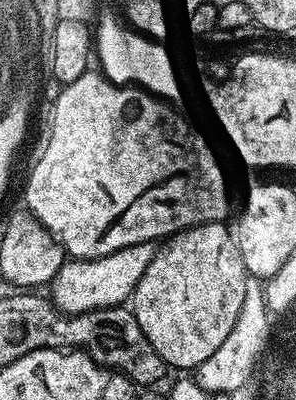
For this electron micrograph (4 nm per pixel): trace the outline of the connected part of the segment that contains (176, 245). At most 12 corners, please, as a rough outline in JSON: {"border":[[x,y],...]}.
{"border":[[221,222],[152,253],[131,311],[170,369],[223,345],[248,275]]}

